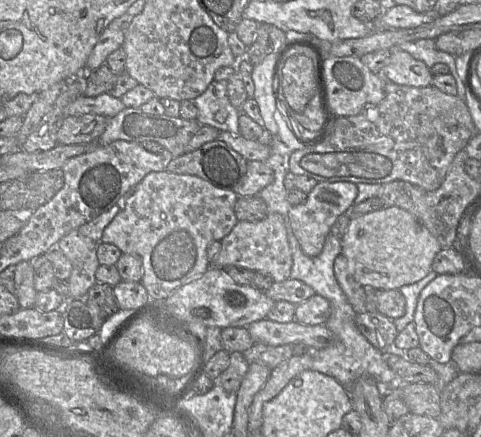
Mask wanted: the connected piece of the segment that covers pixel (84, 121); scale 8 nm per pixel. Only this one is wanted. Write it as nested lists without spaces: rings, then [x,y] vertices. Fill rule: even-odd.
[[[94,114],[66,117],[57,133],[57,145],[89,143],[104,132],[107,120],[104,116]]]

